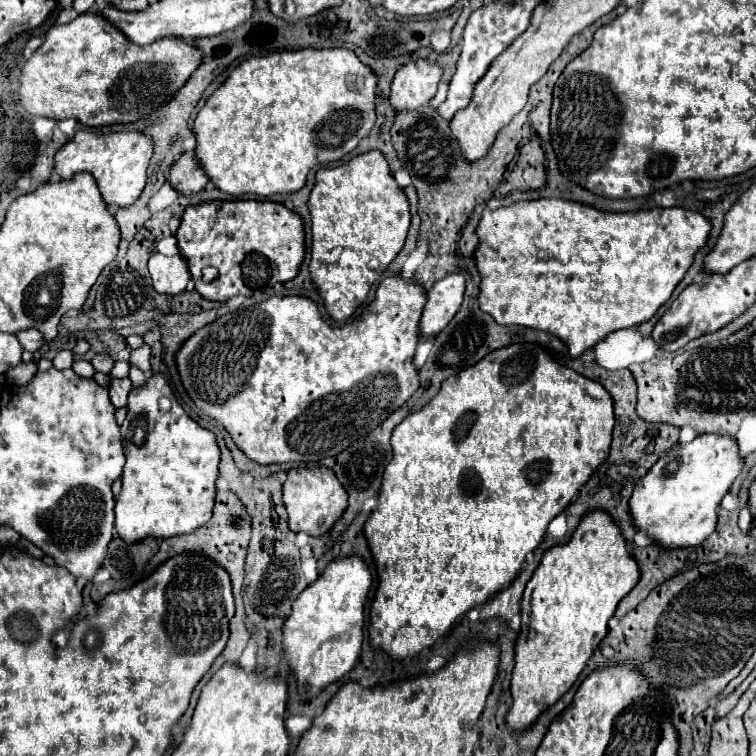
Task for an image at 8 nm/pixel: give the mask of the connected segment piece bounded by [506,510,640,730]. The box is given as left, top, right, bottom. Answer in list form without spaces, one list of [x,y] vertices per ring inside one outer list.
[[[592,510],[584,514],[578,528],[566,544],[552,546],[540,560],[536,572],[526,584],[522,598],[522,628],[516,640],[516,666],[512,672],[512,706],[506,716],[510,728],[524,730],[536,722],[542,710],[552,706],[562,694],[566,694],[584,670],[594,648],[608,632],[608,620],[614,616],[618,602],[640,580],[640,568],[630,554],[630,546],[624,540],[620,526],[604,510]]]

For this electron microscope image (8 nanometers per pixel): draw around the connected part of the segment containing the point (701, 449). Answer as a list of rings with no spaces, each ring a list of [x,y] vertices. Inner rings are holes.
[[[700,434],[692,442],[670,448],[634,488],[630,508],[636,528],[646,530],[660,546],[702,544],[716,530],[720,502],[744,464],[738,442],[726,434]]]

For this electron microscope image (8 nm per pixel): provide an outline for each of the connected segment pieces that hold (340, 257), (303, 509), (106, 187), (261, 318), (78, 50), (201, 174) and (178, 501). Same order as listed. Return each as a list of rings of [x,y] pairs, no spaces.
[[[370,150],[350,158],[336,168],[316,172],[316,184],[308,200],[312,214],[312,260],[310,274],[324,298],[330,316],[336,322],[348,320],[360,308],[370,292],[370,286],[382,276],[388,264],[402,250],[410,228],[410,202],[404,190],[396,184],[390,166],[380,150]]]
[[[298,466],[298,468],[288,470],[288,480],[284,482],[284,504],[288,510],[288,524],[294,532],[322,536],[344,514],[344,510],[348,506],[348,494],[330,468]]]
[[[76,132],[54,156],[54,172],[60,180],[72,180],[80,172],[94,176],[100,194],[114,214],[118,208],[134,204],[146,184],[146,168],[152,156],[152,142],[142,132],[114,132],[114,134],[92,134]]]
[[[396,274],[396,276],[390,276],[390,278],[380,282],[374,300],[364,308],[364,312],[356,320],[352,320],[350,326],[348,324],[330,326],[322,318],[318,304],[314,300],[310,300],[306,296],[274,296],[274,298],[268,298],[268,300],[256,304],[256,306],[240,308],[236,312],[224,314],[218,320],[214,320],[212,324],[198,330],[192,338],[188,338],[184,342],[184,346],[180,348],[180,352],[176,354],[180,378],[182,378],[184,388],[190,394],[190,398],[194,400],[194,404],[206,416],[218,420],[232,434],[236,446],[250,460],[254,460],[258,464],[282,464],[282,462],[310,464],[310,462],[318,462],[326,456],[340,454],[354,440],[364,438],[368,432],[372,432],[378,424],[382,424],[394,410],[398,410],[418,390],[420,376],[418,376],[418,368],[414,366],[414,354],[416,354],[416,346],[420,342],[420,316],[422,316],[426,300],[428,300],[428,294],[426,294],[424,286],[416,284],[416,280],[406,280],[400,274]]]
[[[84,12],[80,14],[76,20],[72,20],[70,24],[64,24],[64,26],[52,26],[46,34],[46,40],[44,44],[32,54],[32,58],[26,59],[23,58],[24,62],[20,62],[20,68],[16,66],[12,72],[10,72],[10,86],[12,86],[11,80],[19,75],[19,82],[22,82],[20,86],[20,102],[22,106],[30,112],[32,116],[46,116],[55,120],[58,124],[61,120],[66,120],[66,118],[74,118],[78,120],[80,124],[88,126],[88,128],[100,128],[100,126],[112,126],[112,124],[130,124],[130,122],[136,122],[144,116],[150,116],[152,112],[156,112],[158,108],[162,108],[164,104],[168,104],[168,100],[172,100],[172,96],[176,94],[176,90],[180,90],[188,78],[192,76],[192,72],[198,70],[200,62],[202,62],[202,52],[198,50],[196,44],[188,44],[184,42],[182,38],[174,38],[174,36],[166,36],[166,38],[160,38],[148,46],[138,46],[134,42],[130,42],[112,22],[108,22],[104,16],[100,14],[92,14],[92,12]]]
[[[184,152],[180,156],[180,160],[176,160],[176,164],[172,164],[170,168],[170,176],[168,176],[170,184],[178,190],[178,192],[200,192],[206,182],[208,182],[208,174],[204,172],[204,168],[198,164],[196,160],[196,152]]]
[[[152,374],[144,386],[132,388],[128,394],[128,414],[122,422],[120,430],[122,442],[126,450],[126,463],[122,474],[122,492],[116,498],[116,532],[128,544],[142,540],[144,536],[154,538],[170,538],[178,534],[188,534],[200,526],[204,526],[212,518],[214,496],[216,496],[216,480],[220,466],[220,448],[216,442],[216,434],[202,428],[194,422],[184,408],[178,404],[168,380],[164,374]]]

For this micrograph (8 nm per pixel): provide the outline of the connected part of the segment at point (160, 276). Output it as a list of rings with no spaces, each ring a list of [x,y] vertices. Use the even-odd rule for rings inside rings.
[[[154,252],[148,260],[148,270],[152,284],[160,294],[180,294],[186,290],[186,284],[190,280],[188,264],[180,254],[164,256],[160,252]]]

